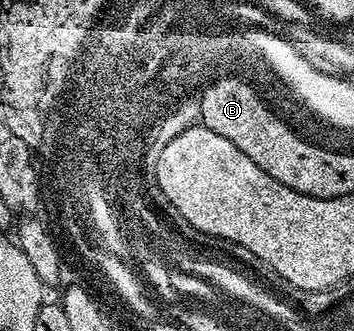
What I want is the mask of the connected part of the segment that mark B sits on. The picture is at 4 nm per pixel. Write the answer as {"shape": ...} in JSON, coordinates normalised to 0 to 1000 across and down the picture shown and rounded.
{"shape":[[[627,248],[599,254],[593,284],[582,284],[582,366],[585,381],[610,411],[633,411],[653,435],[667,435],[723,508],[757,520],[768,544],[791,544],[802,568],[825,568],[859,592],[898,598],[898,438],[887,423],[867,423],[862,414],[842,429],[853,405],[839,417],[831,411],[845,399],[814,366],[802,381],[785,381],[740,320],[729,320],[729,296],[695,272],[695,260],[672,260],[672,248]]]}

